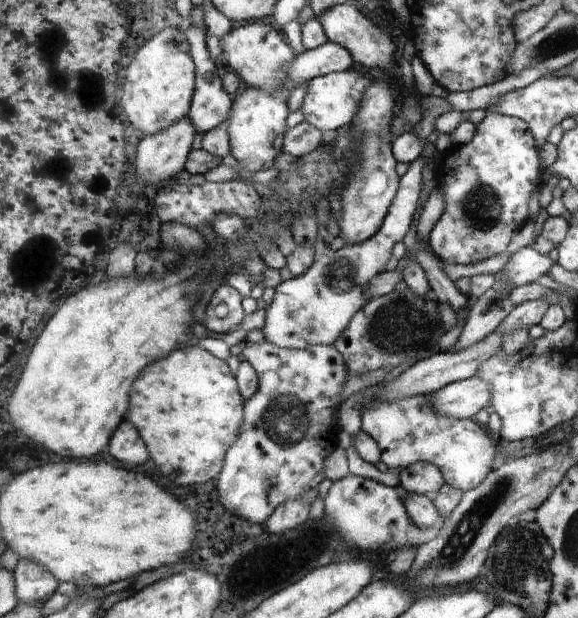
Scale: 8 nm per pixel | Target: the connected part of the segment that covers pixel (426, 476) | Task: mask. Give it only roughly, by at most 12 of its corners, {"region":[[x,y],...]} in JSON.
{"region":[[414,462],[399,472],[407,492],[433,496],[445,484],[428,462]]}

